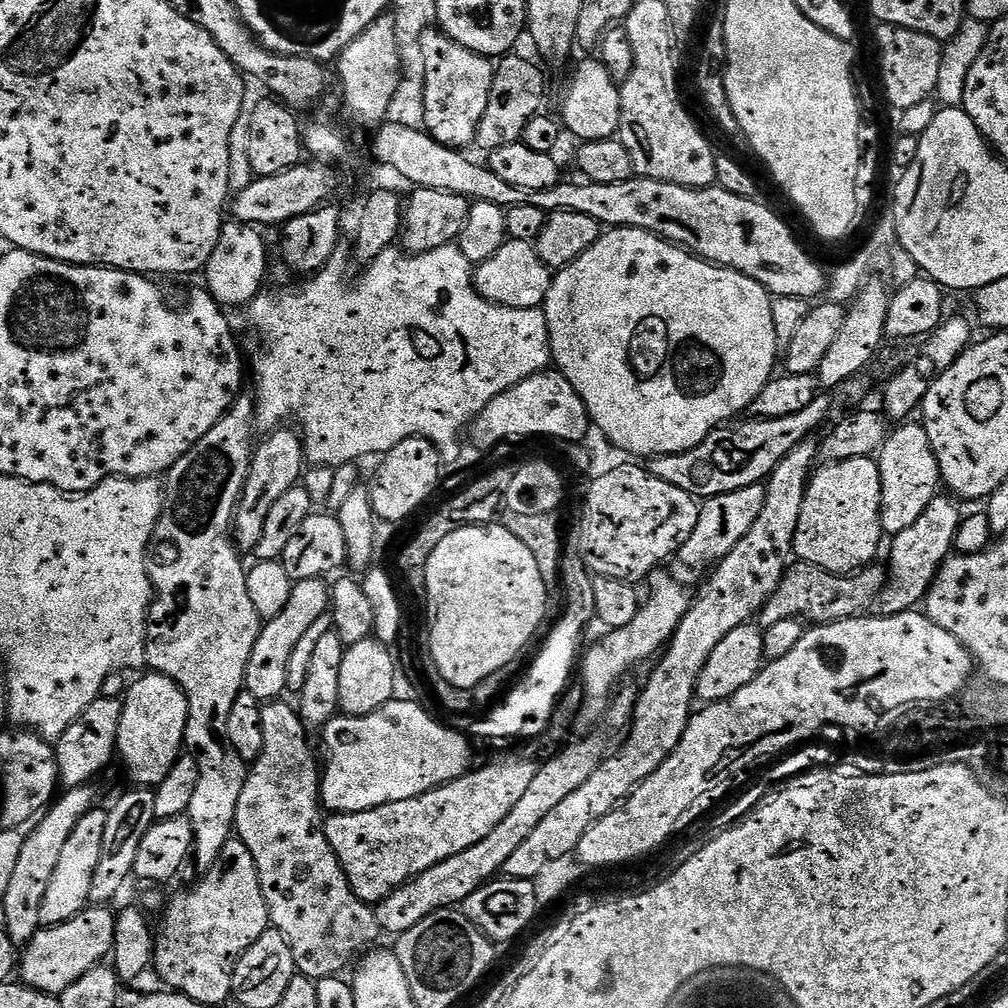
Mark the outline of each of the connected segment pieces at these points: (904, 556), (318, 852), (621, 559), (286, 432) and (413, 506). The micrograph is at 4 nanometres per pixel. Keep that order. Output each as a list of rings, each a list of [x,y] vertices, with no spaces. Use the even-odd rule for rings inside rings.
[[[938,494],[932,499],[930,506],[926,506],[922,518],[918,518],[918,522],[914,522],[914,526],[909,526],[908,529],[902,530],[897,536],[891,537],[892,553],[888,556],[888,564],[886,563],[887,580],[876,595],[875,615],[897,616],[903,612],[911,612],[927,596],[928,588],[932,585],[932,579],[935,578],[936,571],[948,559],[956,543],[956,531],[960,529],[962,519],[962,511],[960,512],[959,506],[961,507],[951,495]]]
[[[277,698],[271,702],[265,703],[262,707],[262,754],[258,754],[258,758],[251,761],[248,769],[248,780],[242,786],[242,795],[238,797],[238,810],[236,811],[236,827],[234,832],[246,846],[246,850],[250,850],[250,854],[254,858],[254,866],[258,870],[258,882],[262,886],[262,894],[266,898],[268,918],[271,927],[287,938],[290,950],[294,954],[297,973],[302,976],[309,976],[312,980],[317,981],[327,976],[340,976],[341,973],[343,973],[343,968],[346,967],[348,963],[351,965],[357,957],[367,953],[369,949],[375,945],[372,943],[374,943],[376,939],[381,939],[382,933],[373,905],[362,902],[358,898],[358,894],[354,894],[354,890],[350,886],[350,882],[344,873],[344,867],[340,864],[338,854],[334,854],[334,846],[330,846],[330,842],[326,838],[326,834],[324,833],[326,816],[322,811],[322,801],[320,798],[320,777],[322,775],[322,768],[318,763],[318,756],[316,760],[315,754],[312,753],[311,746],[308,745],[310,733],[308,729],[305,728],[299,711],[297,711],[293,705],[291,708],[285,700],[284,698]]]
[[[628,462],[621,468],[612,468],[609,472],[601,471],[596,481],[588,488],[588,497],[584,500],[584,513],[580,516],[580,556],[589,572],[596,576],[609,576],[629,582],[644,582],[653,572],[661,567],[663,560],[677,555],[680,547],[694,534],[694,526],[698,526],[700,504],[697,497],[686,490],[678,490],[678,486],[670,486],[670,482],[662,482],[647,467],[636,462]]]
[[[281,426],[274,432],[267,433],[265,444],[257,443],[252,450],[250,470],[246,474],[244,489],[236,507],[236,516],[232,520],[232,538],[241,553],[255,553],[258,542],[262,539],[262,529],[274,502],[286,494],[286,490],[297,487],[306,471],[304,442],[299,431]]]
[[[415,436],[406,438],[406,442],[398,442],[394,450],[383,453],[380,462],[372,481],[366,484],[372,514],[377,521],[396,524],[414,515],[435,494],[440,484],[442,461],[438,450],[429,440]]]

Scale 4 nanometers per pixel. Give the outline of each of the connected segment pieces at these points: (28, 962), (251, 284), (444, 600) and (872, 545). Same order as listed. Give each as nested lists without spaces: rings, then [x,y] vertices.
[[[89,906],[66,922],[41,927],[40,932],[34,934],[32,941],[23,947],[22,955],[18,960],[19,979],[29,988],[55,997],[59,997],[61,992],[74,986],[74,982],[78,982],[82,974],[86,974],[91,968],[109,959],[112,943],[116,940],[116,916],[111,912],[112,910],[108,906]]]
[[[225,223],[220,230],[218,246],[206,262],[202,277],[206,290],[216,299],[217,304],[225,310],[251,305],[261,295],[264,275],[268,272],[268,248],[260,237],[261,229],[251,224]]]
[[[496,522],[471,524],[442,538],[434,554],[430,554],[424,573],[423,591],[428,592],[427,651],[436,663],[438,675],[459,688],[478,686],[482,678],[490,678],[490,674],[512,666],[548,612],[550,589],[542,582],[542,574],[538,574],[534,554],[530,554],[510,530]]]
[[[859,456],[842,462],[824,464],[820,469],[811,473],[808,487],[804,489],[802,514],[798,518],[796,531],[795,555],[803,563],[813,564],[824,568],[828,572],[852,574],[857,570],[871,565],[880,548],[880,495],[882,482],[880,481],[880,465],[871,456]]]

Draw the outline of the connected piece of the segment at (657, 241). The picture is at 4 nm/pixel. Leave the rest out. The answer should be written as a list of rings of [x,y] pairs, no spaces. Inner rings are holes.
[[[613,228],[605,231],[598,238],[598,242],[594,242],[594,246],[586,250],[586,254],[582,254],[573,264],[559,269],[553,275],[552,285],[542,307],[546,314],[555,371],[562,373],[566,382],[574,386],[578,398],[582,398],[586,406],[589,421],[594,425],[595,431],[597,428],[614,447],[629,452],[632,455],[629,457],[632,458],[669,456],[698,446],[711,432],[735,421],[741,414],[747,413],[754,398],[762,394],[762,386],[766,386],[766,382],[772,379],[778,368],[778,352],[776,356],[778,330],[774,326],[772,317],[774,300],[768,291],[758,282],[754,282],[754,278],[746,278],[746,274],[735,272],[732,268],[710,264],[698,256],[693,256],[684,248],[646,230]]]

